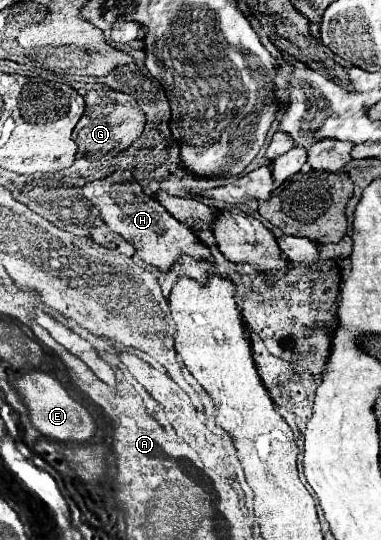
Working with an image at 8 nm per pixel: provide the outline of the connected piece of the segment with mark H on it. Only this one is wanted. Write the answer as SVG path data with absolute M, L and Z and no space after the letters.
M119 171L109 175L107 179L87 183L81 191L101 211L101 217L109 225L109 229L131 243L137 249L137 255L157 271L167 273L181 255L189 255L195 261L213 261L211 251L197 239L197 235L189 227L169 215L167 209L163 209L163 205L157 203L151 195L143 193L131 171Z

